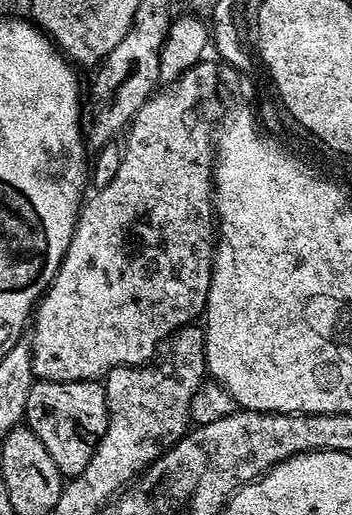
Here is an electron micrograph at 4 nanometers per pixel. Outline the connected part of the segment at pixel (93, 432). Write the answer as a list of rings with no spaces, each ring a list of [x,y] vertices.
[[[44,380],[34,383],[28,394],[24,424],[44,442],[44,450],[52,454],[52,462],[56,462],[63,477],[73,478],[82,473],[98,449],[100,438],[106,433],[106,417],[106,389],[98,380]]]

